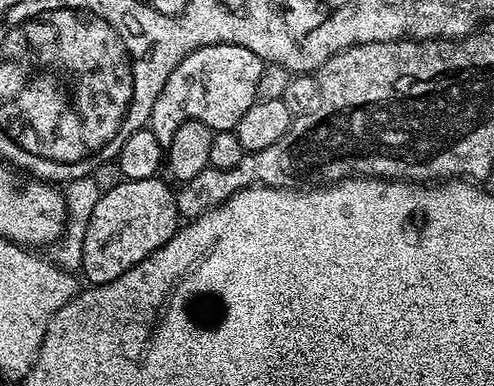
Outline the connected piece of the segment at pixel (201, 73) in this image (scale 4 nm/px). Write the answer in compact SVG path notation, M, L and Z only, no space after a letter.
M233 44L202 46L186 54L186 58L182 58L182 62L174 66L170 78L166 78L166 86L162 86L162 94L158 94L158 102L154 102L154 110L150 110L150 118L146 126L154 134L154 138L158 138L158 142L165 150L170 146L170 138L174 138L178 126L182 126L182 122L187 120L202 122L210 126L213 132L233 131L238 118L242 118L242 114L246 114L246 110L250 110L250 106L257 101L258 78L262 78L264 65L258 54L246 50L246 46Z

